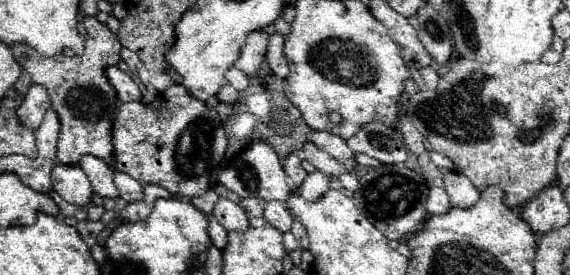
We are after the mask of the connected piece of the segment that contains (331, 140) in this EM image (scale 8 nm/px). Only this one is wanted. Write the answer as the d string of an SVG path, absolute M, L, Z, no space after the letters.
M315 131L311 135L311 141L323 151L327 151L329 155L333 155L335 159L347 163L347 167L353 167L353 151L347 147L347 143L341 137L325 133L325 131Z

